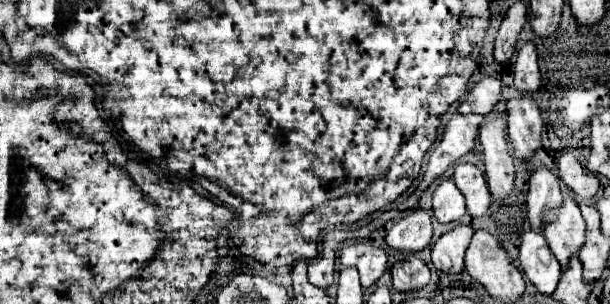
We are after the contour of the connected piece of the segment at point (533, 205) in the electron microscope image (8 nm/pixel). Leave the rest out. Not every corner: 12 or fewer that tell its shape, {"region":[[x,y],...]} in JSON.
{"region":[[546,165],[530,175],[528,221],[542,229],[542,211],[562,203],[560,179]]}

